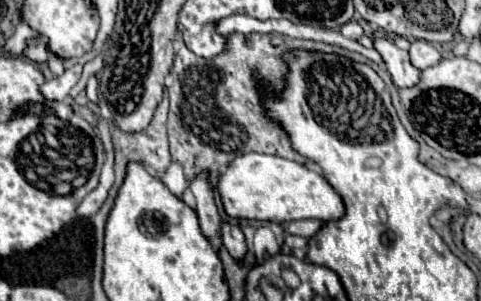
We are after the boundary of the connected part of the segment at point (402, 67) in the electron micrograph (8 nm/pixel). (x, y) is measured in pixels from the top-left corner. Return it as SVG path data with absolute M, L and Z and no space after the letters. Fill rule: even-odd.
M375 39L373 47L377 49L377 53L383 57L383 63L387 67L387 71L391 73L393 83L403 89L403 87L413 87L419 83L419 75L421 71L417 67L411 65L409 61L409 53L401 51L397 45L393 45L389 39Z

